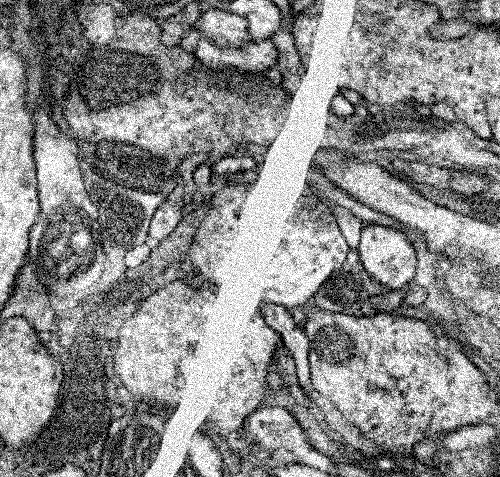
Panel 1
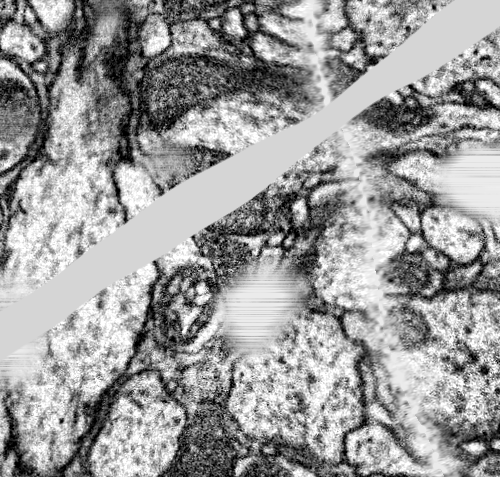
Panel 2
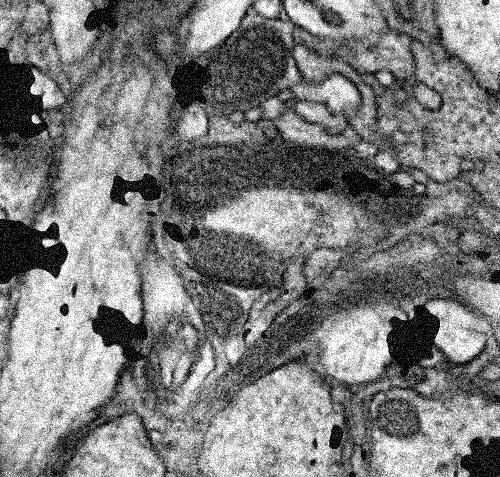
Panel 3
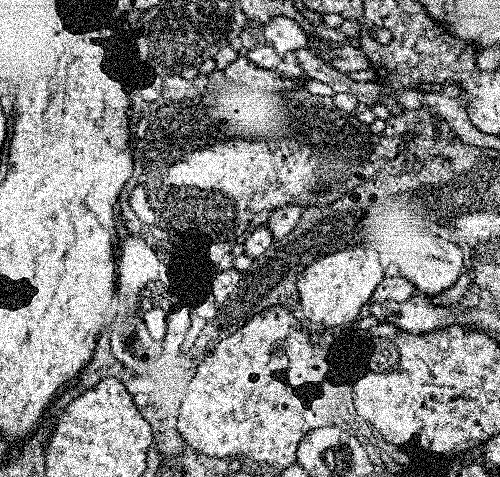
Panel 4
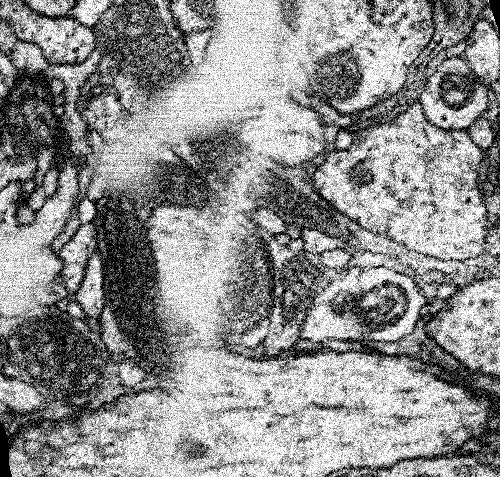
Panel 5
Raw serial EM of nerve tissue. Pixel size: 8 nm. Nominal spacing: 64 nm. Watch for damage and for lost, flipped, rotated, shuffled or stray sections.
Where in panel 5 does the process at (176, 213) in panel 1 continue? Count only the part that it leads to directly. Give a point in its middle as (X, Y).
(316, 240)

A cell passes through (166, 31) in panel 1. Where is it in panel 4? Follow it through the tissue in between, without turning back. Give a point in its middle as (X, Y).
(227, 55)

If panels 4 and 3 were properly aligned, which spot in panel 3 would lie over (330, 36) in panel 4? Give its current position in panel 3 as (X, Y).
(381, 95)

